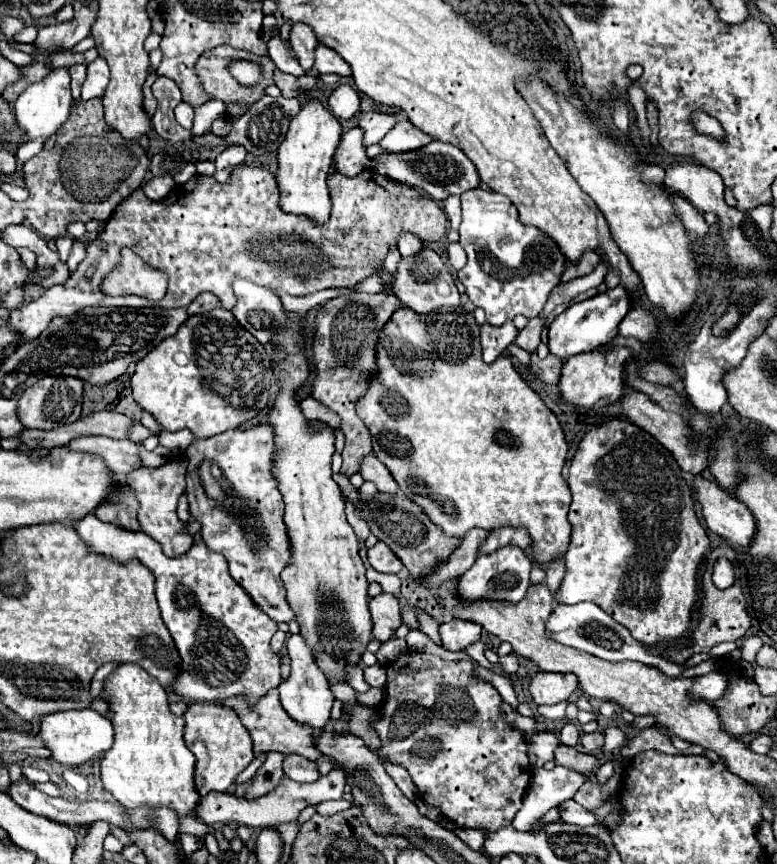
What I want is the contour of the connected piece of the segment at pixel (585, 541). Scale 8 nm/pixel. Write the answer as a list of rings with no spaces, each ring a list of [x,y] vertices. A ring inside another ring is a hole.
[[[612,419],[606,421],[600,427],[592,427],[592,431],[584,437],[584,441],[580,443],[572,463],[570,463],[570,477],[568,477],[568,487],[572,493],[572,503],[570,503],[570,511],[568,511],[568,521],[572,525],[572,539],[568,545],[568,551],[564,555],[566,559],[566,575],[560,583],[560,587],[554,593],[554,599],[558,603],[582,603],[582,601],[592,601],[596,603],[600,609],[604,609],[606,613],[610,613],[610,617],[614,617],[618,623],[622,623],[626,629],[630,629],[630,633],[642,641],[644,645],[658,645],[662,641],[672,641],[678,637],[684,637],[688,623],[690,623],[690,615],[694,609],[694,601],[696,601],[696,577],[702,565],[702,559],[706,557],[706,553],[710,553],[710,539],[704,531],[704,527],[700,525],[696,513],[694,513],[694,501],[692,501],[692,491],[688,481],[682,475],[682,469],[678,467],[678,463],[674,461],[674,457],[670,455],[668,449],[664,449],[654,437],[650,437],[646,431],[642,431],[640,427],[636,427],[630,421],[624,419]]]

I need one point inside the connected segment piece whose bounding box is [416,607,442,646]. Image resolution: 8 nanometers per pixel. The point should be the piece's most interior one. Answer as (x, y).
(429, 626)

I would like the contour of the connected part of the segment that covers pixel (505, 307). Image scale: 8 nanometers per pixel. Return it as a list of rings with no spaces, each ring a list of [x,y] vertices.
[[[472,189],[462,193],[460,199],[462,223],[458,233],[468,263],[456,277],[466,287],[468,299],[484,309],[490,325],[502,325],[516,315],[538,317],[550,291],[560,283],[568,259],[544,231],[520,223],[518,209],[506,195]]]

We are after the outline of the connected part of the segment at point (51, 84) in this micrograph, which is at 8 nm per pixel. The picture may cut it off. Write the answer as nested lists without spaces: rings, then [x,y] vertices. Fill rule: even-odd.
[[[66,67],[60,69],[52,69],[42,81],[32,83],[24,93],[20,93],[18,101],[16,101],[16,119],[18,125],[26,131],[28,139],[36,139],[36,137],[52,137],[62,123],[68,119],[70,115],[70,73]]]

